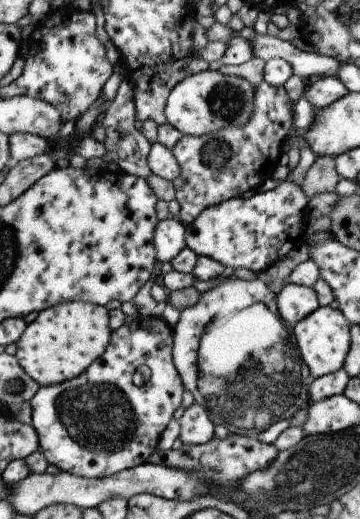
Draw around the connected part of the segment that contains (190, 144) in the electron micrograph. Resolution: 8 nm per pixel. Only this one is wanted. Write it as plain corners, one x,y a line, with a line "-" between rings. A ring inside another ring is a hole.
264,81
253,87
252,115
248,123
240,127
226,127
220,131
200,136
180,137
170,153
178,163
178,176
171,182
175,190
175,199
180,205
179,220
188,225
206,209
234,197
242,196
246,191
261,190
270,181
274,170
279,166
281,147
287,138
292,124
292,102
289,100
282,86
273,87

